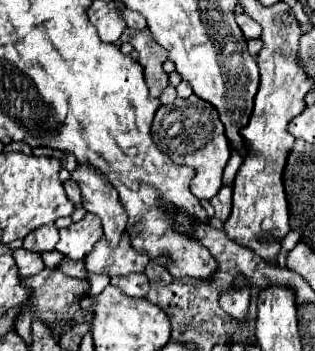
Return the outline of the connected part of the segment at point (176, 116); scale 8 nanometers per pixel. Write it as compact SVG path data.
M191 95L189 99L177 97L173 103L161 105L157 109L151 131L161 131L161 135L169 135L171 141L175 141L175 145L181 149L181 153L185 157L183 163L195 167L197 177L193 177L193 187L191 187L193 195L199 201L215 197L215 193L223 185L223 181L221 181L223 169L231 157L231 147L229 147L229 141L223 131L223 123L219 121L219 113L215 111L215 107L211 103L199 99L197 95Z

